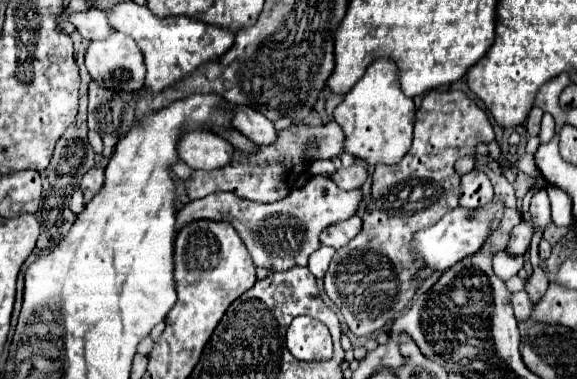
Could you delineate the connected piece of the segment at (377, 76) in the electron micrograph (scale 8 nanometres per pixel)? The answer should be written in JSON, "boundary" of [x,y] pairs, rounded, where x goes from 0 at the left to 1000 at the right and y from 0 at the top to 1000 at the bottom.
{"boundary":[[[650,158],[633,201],[615,222],[615,232],[594,259],[581,285],[581,322],[598,348],[594,396],[615,417],[633,422],[643,438],[653,433],[692,433],[709,380],[716,369],[716,322],[719,322],[719,274],[705,259],[688,216],[685,174],[678,158]]]}

